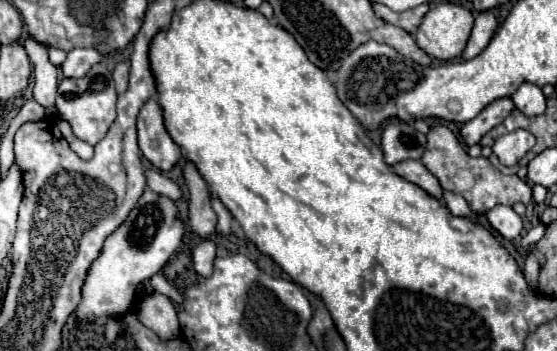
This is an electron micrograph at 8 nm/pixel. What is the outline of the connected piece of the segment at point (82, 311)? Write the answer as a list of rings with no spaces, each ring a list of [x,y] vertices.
[[[146,189],[126,221],[114,233],[110,233],[110,237],[106,237],[102,253],[94,259],[94,265],[90,265],[86,281],[82,285],[82,301],[74,311],[78,323],[92,323],[98,317],[124,317],[132,309],[136,285],[148,277],[151,277],[155,292],[167,295],[182,306],[183,298],[177,289],[163,276],[156,274],[180,247],[182,235],[184,223],[178,219],[174,201],[166,195],[158,195]]]

